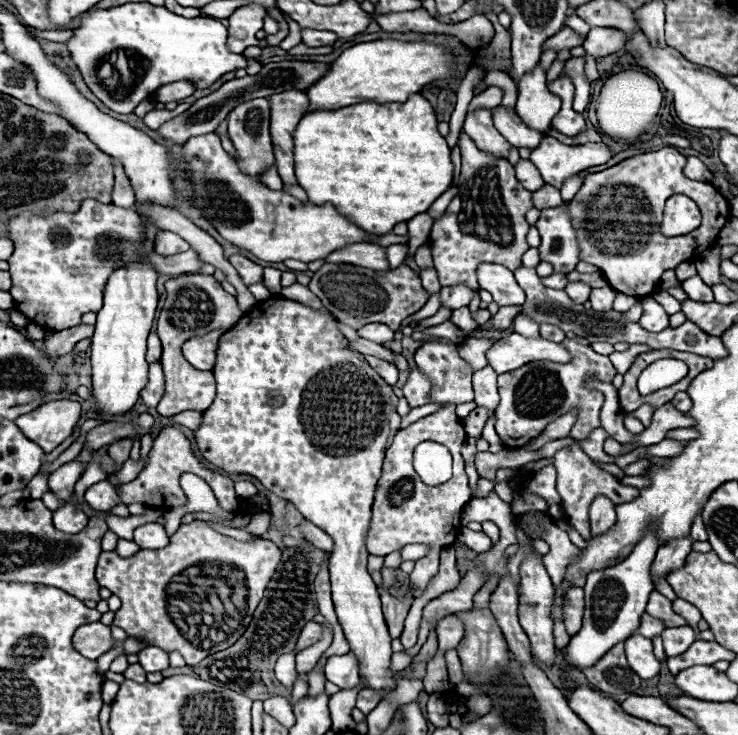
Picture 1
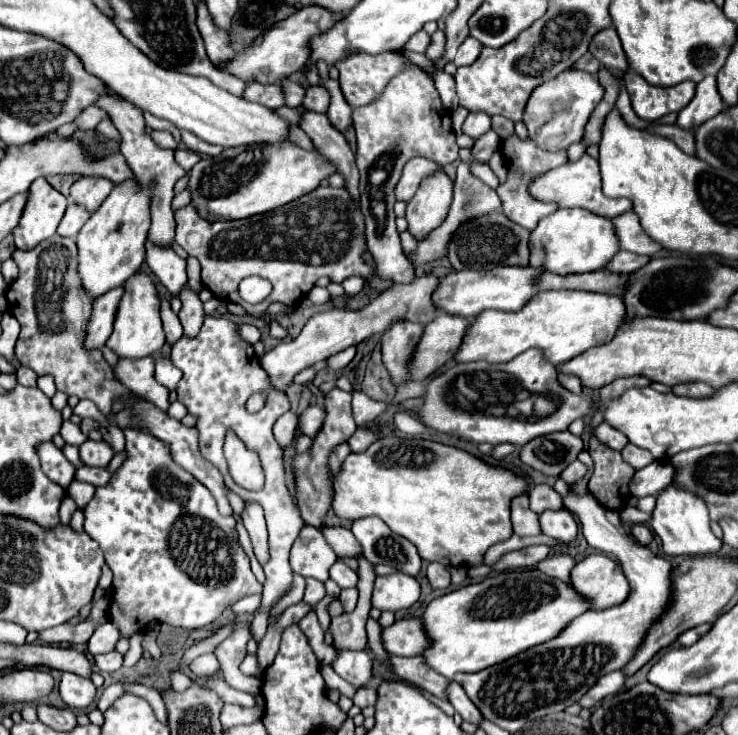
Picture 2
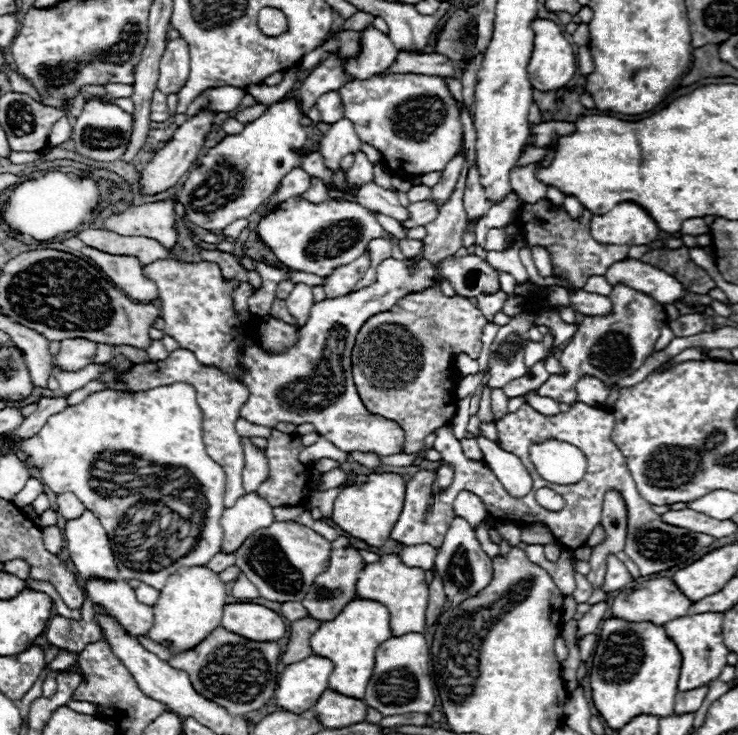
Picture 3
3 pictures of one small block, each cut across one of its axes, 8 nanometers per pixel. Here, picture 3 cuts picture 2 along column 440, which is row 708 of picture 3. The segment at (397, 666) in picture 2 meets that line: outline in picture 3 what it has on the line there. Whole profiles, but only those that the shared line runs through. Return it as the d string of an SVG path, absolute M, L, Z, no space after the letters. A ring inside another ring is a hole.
M700 686L698 690L688 690L686 694L680 694L678 692L678 698L676 698L676 708L674 708L674 714L686 714L686 712L696 712L702 702L704 702L704 696L708 694L708 686Z

